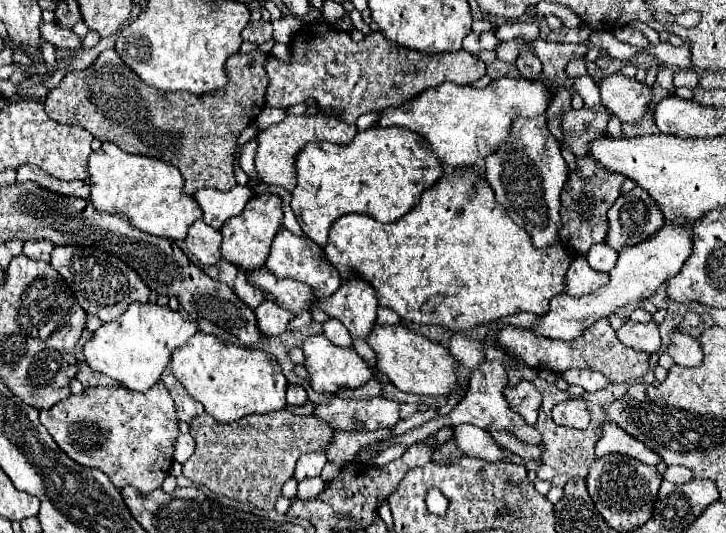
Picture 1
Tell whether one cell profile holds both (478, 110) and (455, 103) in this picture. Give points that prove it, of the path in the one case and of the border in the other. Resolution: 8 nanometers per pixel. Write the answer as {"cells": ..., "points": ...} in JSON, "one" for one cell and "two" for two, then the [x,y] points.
{"cells":"one","points":[[467,113]]}

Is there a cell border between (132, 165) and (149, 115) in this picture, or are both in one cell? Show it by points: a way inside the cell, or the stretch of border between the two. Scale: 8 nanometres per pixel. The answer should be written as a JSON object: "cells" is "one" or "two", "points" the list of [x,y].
{"cells":"two","points":[[103,143],[107,141],[113,142],[122,150],[128,152],[128,154],[157,158],[162,160],[162,162],[173,164],[180,171],[184,182]]}

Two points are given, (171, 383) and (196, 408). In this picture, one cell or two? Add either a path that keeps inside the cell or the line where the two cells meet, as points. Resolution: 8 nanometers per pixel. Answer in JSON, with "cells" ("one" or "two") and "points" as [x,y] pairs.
{"cells":"one","points":[[183,397]]}

